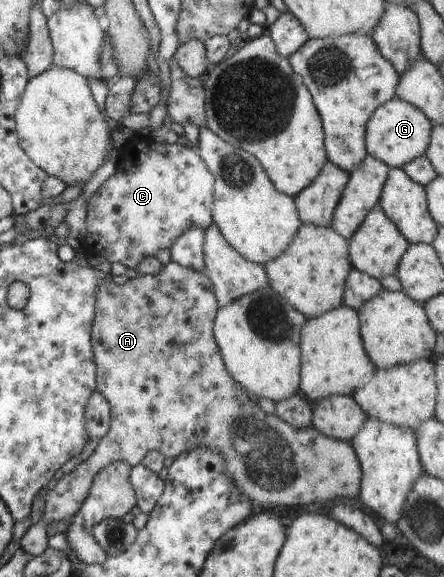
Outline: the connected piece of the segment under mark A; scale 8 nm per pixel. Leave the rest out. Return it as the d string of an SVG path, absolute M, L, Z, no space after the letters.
M171 260L168 265L163 265L162 270L157 275L152 276L151 274L140 273L137 277L129 279L123 285L117 285L114 282L110 283L105 276L101 274L97 288L95 304L96 314L92 325L91 343L96 367L96 391L99 392L110 405L110 428L106 435L100 439L98 445L96 445L94 453L92 453L86 461L80 463L76 470L66 473L60 481L52 483L50 490L48 490L45 496L45 513L36 524L30 527L20 540L21 548L26 551L26 553L30 554L32 557L37 557L44 553L49 546L47 525L58 521L70 521L70 519L72 520L74 518L74 515L80 511L85 498L88 497L94 477L101 470L104 470L108 465L120 461L129 464L131 467L139 465L147 453L152 450L158 451L158 453L164 455L164 458L170 457L170 459L173 460L176 460L180 455L187 453L189 450L194 450L195 448L205 448L211 450L213 453L218 453L220 457L223 458L227 477L251 502L254 513L257 511L268 511L274 507L296 507L296 505L303 506L310 505L311 503L324 504L327 501L336 499L336 497L359 498L363 469L350 442L328 438L325 434L316 430L314 425L310 425L308 428L296 428L280 420L275 413L264 413L257 401L252 398L251 394L246 389L242 388L235 379L231 377L231 374L228 373L220 349L213 337L213 322L215 321L219 306L212 285L206 273L202 274L198 270L192 269L192 267L179 265L173 260Z

